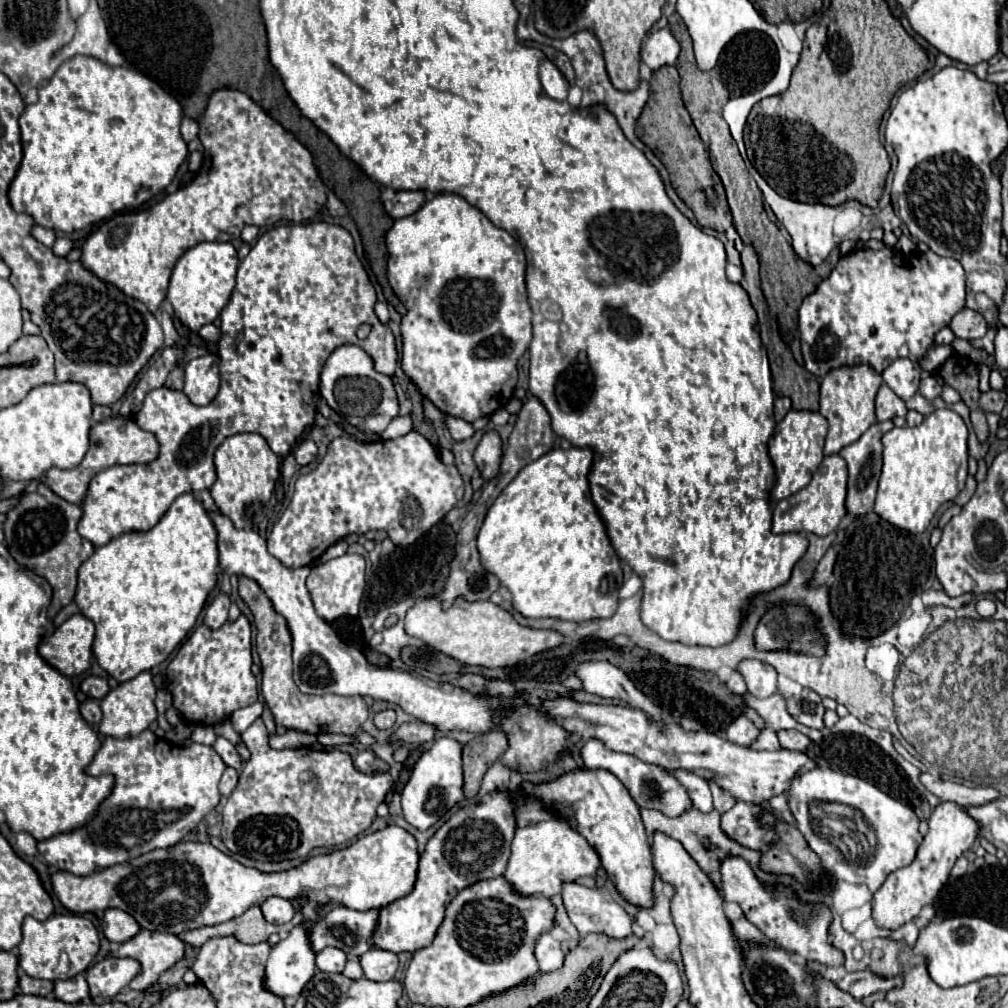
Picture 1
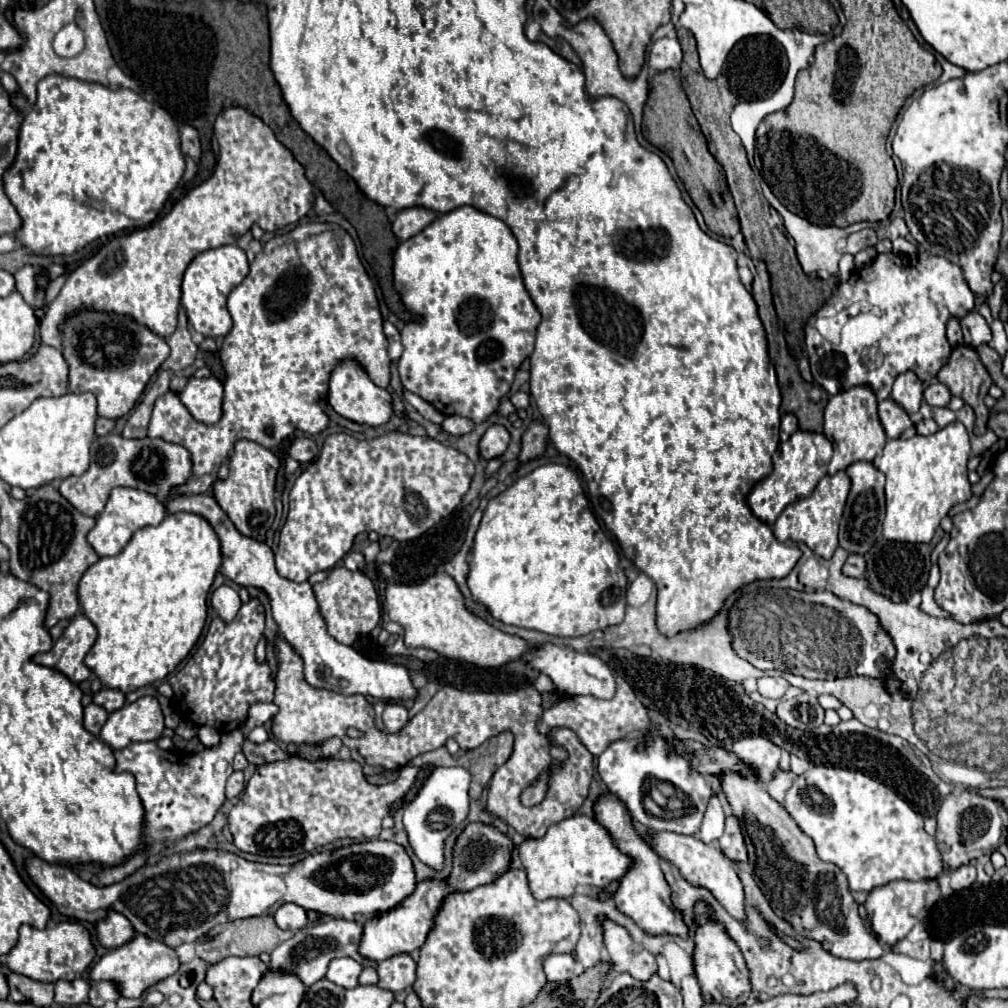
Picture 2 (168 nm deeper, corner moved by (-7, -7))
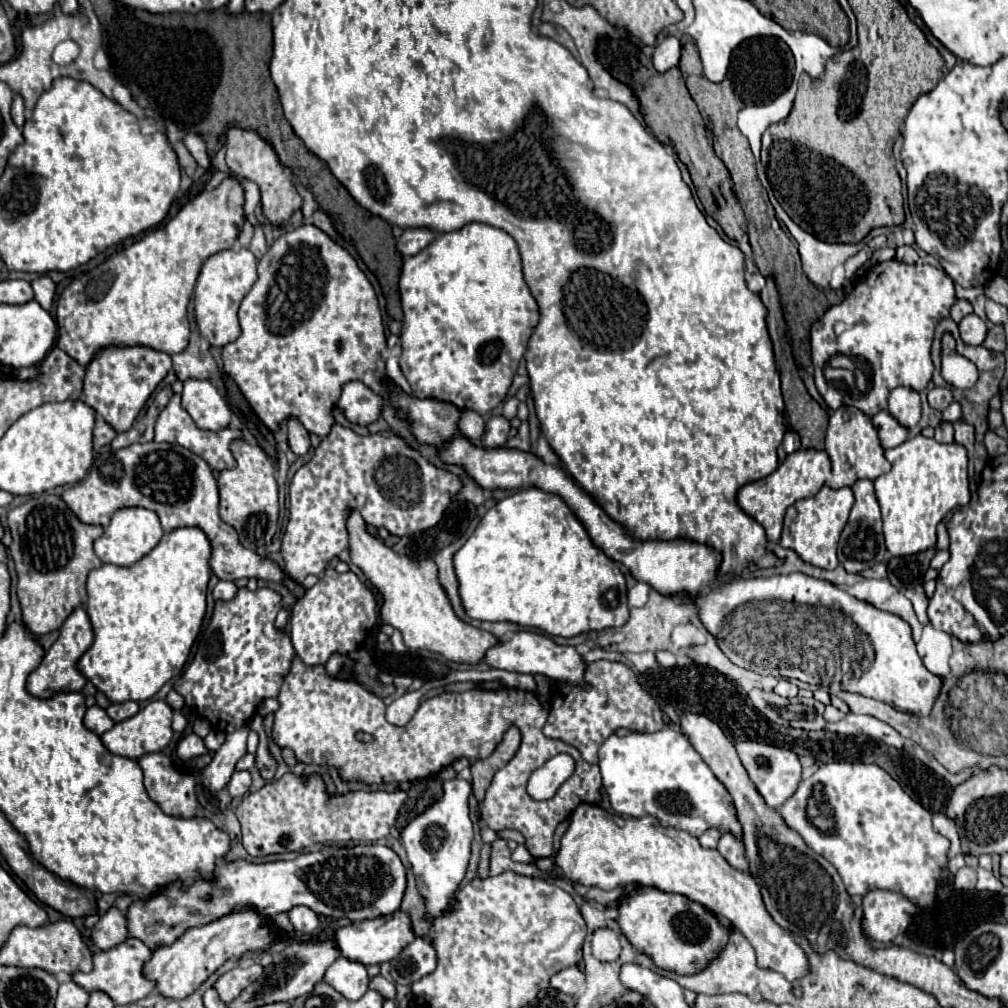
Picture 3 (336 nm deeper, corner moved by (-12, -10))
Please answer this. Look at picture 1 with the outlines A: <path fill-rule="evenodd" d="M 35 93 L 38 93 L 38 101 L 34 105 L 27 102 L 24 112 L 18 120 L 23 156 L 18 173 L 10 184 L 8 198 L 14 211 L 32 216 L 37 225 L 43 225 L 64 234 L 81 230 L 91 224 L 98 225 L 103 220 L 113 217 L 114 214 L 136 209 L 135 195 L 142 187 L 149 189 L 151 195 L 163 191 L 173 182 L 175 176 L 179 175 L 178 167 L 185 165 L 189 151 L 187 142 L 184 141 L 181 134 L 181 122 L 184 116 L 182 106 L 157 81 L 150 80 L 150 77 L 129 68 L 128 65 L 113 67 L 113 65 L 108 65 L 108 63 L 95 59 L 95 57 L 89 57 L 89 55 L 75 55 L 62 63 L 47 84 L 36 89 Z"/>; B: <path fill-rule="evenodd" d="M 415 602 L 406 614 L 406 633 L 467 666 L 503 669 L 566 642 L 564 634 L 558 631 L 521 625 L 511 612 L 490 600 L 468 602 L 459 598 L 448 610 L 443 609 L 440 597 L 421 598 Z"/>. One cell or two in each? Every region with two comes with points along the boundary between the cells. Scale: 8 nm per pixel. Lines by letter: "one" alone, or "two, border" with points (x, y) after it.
A: one
B: one

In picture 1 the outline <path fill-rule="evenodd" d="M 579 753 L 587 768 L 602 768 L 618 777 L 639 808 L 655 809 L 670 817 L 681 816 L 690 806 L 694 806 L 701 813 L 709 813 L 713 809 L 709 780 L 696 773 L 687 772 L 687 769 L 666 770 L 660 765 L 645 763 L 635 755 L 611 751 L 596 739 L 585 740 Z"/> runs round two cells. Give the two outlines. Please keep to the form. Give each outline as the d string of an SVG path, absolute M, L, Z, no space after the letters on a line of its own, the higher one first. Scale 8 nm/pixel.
M596 739L585 740L579 753L587 768L602 768L605 772L618 777L639 808L655 809L666 816L675 817L681 816L692 806L692 800L681 782L660 765L645 763L635 755L611 751Z
M687 769L669 770L677 778L692 800L692 806L701 813L709 813L713 809L713 798L709 787L709 780L699 777Z

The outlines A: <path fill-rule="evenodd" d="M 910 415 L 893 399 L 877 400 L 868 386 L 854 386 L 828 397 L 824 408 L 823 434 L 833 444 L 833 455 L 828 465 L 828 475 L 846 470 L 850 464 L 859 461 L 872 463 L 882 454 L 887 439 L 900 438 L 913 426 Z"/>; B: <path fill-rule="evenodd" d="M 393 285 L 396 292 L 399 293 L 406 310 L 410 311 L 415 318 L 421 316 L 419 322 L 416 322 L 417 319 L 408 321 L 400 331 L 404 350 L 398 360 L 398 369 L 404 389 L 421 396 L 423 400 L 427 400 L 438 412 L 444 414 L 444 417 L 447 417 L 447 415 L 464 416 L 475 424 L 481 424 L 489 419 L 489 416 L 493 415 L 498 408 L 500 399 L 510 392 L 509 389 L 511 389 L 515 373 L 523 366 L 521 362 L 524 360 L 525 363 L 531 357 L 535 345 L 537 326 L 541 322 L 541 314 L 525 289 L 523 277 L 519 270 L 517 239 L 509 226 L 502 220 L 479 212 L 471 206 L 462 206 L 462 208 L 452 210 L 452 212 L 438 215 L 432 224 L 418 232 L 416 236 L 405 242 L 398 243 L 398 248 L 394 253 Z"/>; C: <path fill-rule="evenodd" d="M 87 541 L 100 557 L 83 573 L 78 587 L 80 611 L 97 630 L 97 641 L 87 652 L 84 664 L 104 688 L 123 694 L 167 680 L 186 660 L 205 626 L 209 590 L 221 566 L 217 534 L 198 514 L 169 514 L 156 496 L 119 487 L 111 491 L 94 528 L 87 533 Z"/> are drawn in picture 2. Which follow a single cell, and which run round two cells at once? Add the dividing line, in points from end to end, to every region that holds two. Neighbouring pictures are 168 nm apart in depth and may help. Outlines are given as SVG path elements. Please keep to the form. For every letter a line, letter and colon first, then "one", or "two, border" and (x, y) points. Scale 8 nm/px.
A: two, border (878, 401), (878, 419), (887, 438)
B: one
C: two, border (168, 513), (157, 525), (141, 527), (118, 553), (100, 557)

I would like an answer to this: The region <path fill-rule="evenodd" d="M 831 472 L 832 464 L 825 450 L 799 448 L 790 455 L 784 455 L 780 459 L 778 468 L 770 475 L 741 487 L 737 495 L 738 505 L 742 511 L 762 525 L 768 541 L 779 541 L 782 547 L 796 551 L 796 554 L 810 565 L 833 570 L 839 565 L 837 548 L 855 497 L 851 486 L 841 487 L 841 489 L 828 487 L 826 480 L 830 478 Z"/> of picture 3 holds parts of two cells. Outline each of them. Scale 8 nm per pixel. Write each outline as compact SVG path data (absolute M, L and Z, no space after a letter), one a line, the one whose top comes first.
M799 448L780 459L776 470L764 479L747 483L737 495L738 505L747 515L762 525L768 541L779 540L787 509L799 499L814 497L830 478L832 464L825 450Z
M825 484L814 497L799 499L786 511L781 537L778 540L780 545L796 551L796 554L810 565L833 570L839 565L837 548L854 501L851 486L832 489L828 484Z

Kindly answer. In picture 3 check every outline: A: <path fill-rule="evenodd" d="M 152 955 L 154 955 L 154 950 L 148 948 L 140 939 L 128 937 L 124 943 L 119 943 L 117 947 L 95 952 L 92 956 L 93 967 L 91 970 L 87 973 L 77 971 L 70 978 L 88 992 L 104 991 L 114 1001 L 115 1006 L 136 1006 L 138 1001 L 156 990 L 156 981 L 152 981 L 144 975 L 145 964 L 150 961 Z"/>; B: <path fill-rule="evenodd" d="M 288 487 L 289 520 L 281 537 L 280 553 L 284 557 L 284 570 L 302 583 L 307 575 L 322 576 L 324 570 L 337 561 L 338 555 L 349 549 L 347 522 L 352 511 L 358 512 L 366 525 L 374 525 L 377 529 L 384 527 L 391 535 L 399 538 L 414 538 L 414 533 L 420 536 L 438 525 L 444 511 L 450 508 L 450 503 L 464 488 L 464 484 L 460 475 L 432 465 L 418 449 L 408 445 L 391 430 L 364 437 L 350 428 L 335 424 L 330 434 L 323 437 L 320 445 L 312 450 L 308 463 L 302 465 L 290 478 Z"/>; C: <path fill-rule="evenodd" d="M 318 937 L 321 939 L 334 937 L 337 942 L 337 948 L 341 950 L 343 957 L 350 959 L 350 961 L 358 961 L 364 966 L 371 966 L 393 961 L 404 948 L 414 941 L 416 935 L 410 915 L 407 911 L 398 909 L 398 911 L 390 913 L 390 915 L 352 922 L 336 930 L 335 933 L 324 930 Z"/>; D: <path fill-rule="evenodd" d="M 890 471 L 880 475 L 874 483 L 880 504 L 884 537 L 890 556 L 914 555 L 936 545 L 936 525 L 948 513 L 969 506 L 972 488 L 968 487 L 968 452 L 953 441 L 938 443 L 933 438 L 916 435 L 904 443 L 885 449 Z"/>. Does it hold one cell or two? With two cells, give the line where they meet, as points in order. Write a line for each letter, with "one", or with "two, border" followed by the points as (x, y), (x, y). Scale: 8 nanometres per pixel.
A: one
B: one
C: one
D: one

